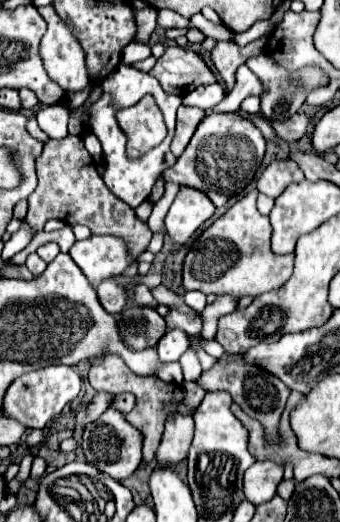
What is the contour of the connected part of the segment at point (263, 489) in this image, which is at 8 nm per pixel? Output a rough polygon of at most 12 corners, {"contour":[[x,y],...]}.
{"contour":[[271,460],[245,470],[243,492],[251,504],[275,496],[283,468]]}

